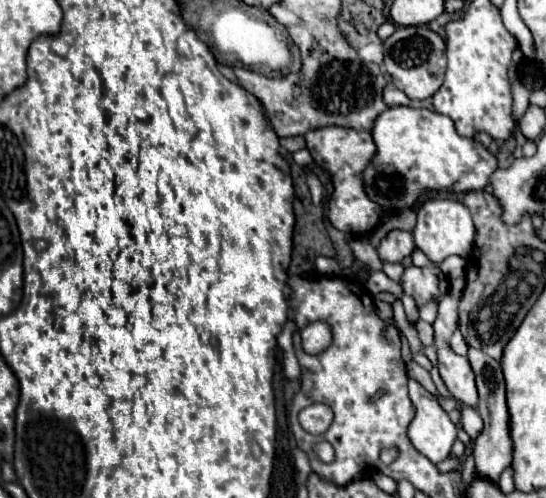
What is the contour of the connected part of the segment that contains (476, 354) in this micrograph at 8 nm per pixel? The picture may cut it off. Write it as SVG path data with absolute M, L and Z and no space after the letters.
M468 349L468 359L470 365L476 373L476 387L478 387L478 413L484 419L484 431L482 435L474 441L474 459L476 459L476 473L498 481L500 473L512 463L512 435L510 435L510 413L508 413L508 405L506 405L506 383L504 383L504 375L502 375L502 365L492 359L490 355L484 355L480 349Z

